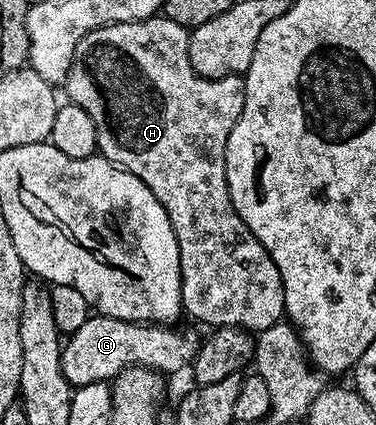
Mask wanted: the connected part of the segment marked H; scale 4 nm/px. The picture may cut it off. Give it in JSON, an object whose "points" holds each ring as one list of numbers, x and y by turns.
{"points":[[165,16,145,18,139,22,117,22,111,26,101,26,84,38,78,45,77,57,70,75,66,77,64,90,70,93,69,101,75,106,84,108,88,116,92,116,92,122,96,124,96,138,98,140,97,153,110,162,115,162,120,168,132,172,160,200,164,212,168,212,168,220,176,232,176,244,180,248,180,272,182,273,182,309,188,315,191,314,198,322,207,322,207,327,240,326,243,330,257,332,267,330,283,321,286,309,284,308,284,284,280,280,280,272,268,256,264,244,252,236,248,224,240,220,236,208,230,199,230,185,226,179,226,145,232,128,238,122,240,112,244,108,246,99,246,84,239,75,224,76,223,78,201,78,194,71,190,63,190,57,186,49,190,43,190,30,187,27,168,20]]}

